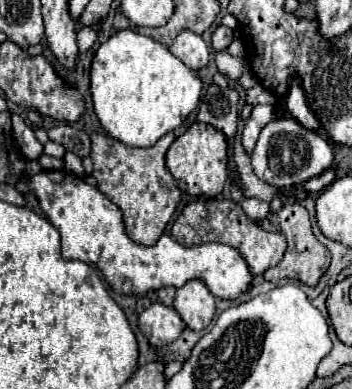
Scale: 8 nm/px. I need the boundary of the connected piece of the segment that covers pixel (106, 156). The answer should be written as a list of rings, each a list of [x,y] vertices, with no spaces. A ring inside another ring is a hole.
[[[91,133],[91,161],[97,187],[107,199],[111,199],[121,209],[125,233],[139,245],[149,247],[157,243],[181,201],[177,181],[165,165],[165,153],[173,141],[175,135],[167,133],[155,145],[143,149],[129,147],[103,133]]]

